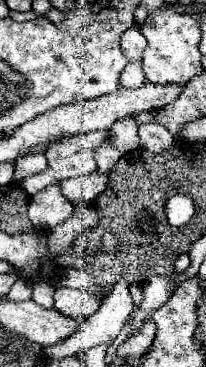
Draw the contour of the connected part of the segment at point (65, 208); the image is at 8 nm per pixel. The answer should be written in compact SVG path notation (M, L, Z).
M53 183L31 197L27 216L39 230L55 228L73 216L73 204L63 198L61 188Z

